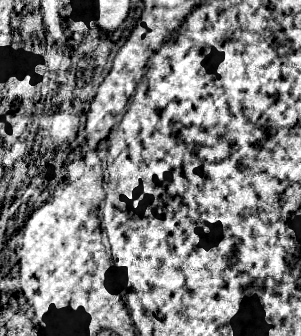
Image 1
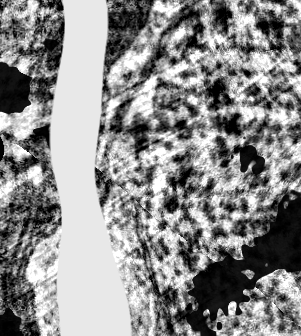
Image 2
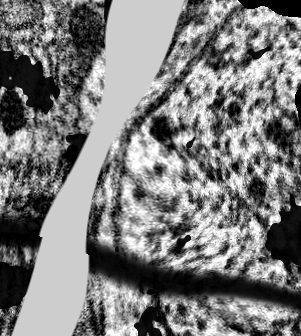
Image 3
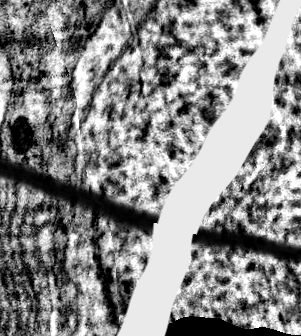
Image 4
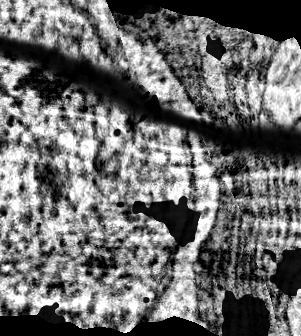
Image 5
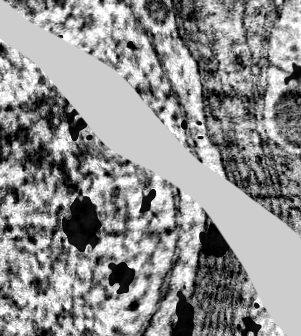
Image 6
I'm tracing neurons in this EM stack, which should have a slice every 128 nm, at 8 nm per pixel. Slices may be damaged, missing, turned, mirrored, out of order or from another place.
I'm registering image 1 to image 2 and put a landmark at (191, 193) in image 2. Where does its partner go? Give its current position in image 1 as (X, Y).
(194, 205)

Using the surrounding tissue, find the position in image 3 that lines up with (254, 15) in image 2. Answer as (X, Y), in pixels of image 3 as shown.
(282, 43)

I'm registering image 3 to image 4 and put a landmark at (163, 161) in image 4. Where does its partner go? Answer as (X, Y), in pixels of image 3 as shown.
(229, 213)

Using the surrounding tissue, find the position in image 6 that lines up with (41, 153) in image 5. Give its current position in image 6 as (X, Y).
(22, 224)

